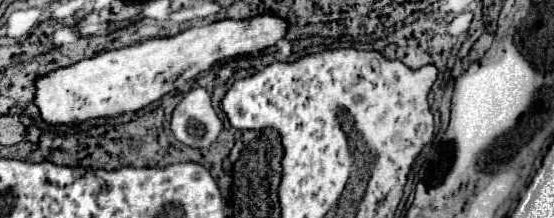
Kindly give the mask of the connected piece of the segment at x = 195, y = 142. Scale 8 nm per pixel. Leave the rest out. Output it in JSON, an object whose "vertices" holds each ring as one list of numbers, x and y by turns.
{"vertices":[[202,87,192,89,174,109,170,127,180,143,196,149,210,147,222,131,222,121,212,107,210,93]]}

